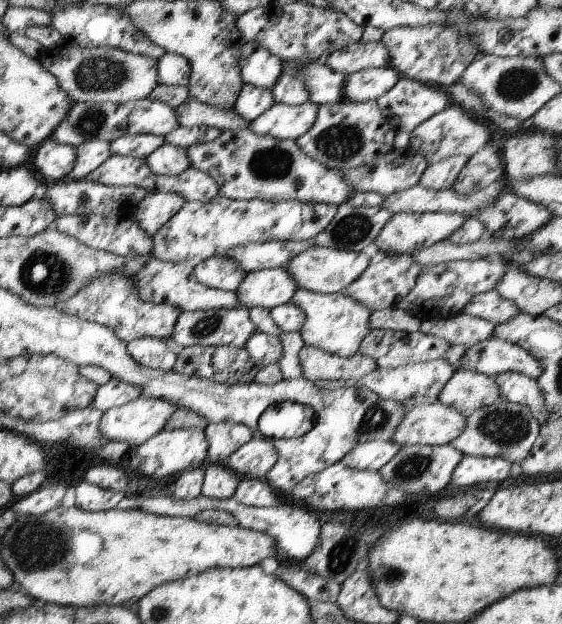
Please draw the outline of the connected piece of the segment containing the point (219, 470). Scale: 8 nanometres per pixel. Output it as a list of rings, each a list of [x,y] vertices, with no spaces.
[[[205,463],[202,466],[204,476],[200,494],[209,499],[229,499],[239,485],[239,476],[227,469],[224,464],[215,465]]]

